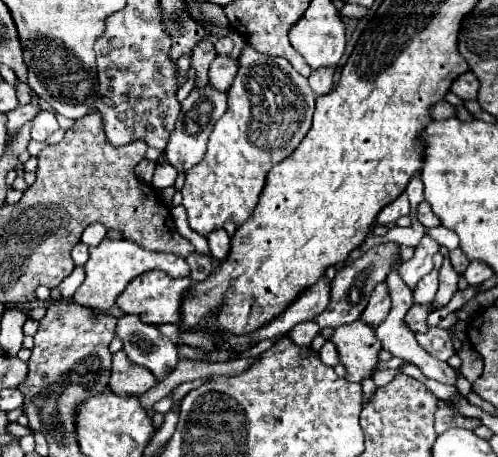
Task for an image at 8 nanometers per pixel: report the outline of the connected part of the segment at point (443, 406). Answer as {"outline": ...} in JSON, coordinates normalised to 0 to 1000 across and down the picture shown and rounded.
{"outline":[[[892,875],[880,884],[880,897],[876,897],[876,945],[888,950],[896,945],[900,937],[908,932],[920,932],[920,937],[940,937],[940,941],[952,941],[964,932],[960,919],[936,919],[928,915],[920,902],[912,902]]]}

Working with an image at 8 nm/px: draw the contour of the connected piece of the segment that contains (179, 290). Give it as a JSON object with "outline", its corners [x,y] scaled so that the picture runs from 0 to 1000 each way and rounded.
{"outline":[[[301,591],[281,604],[273,604],[257,630],[245,639],[245,648],[233,656],[233,670],[253,683],[253,687],[277,687],[285,705],[293,709],[353,709],[361,705],[361,665],[365,665],[365,643],[378,635],[386,621],[382,608],[345,608],[325,591]]]}

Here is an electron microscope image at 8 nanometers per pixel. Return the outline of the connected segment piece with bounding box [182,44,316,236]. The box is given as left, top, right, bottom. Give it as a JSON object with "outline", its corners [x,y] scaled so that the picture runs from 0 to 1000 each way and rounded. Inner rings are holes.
{"outline":[[[498,96],[490,101],[478,162],[458,197],[458,241],[430,271],[410,350],[373,376],[365,451],[378,464],[386,503],[418,516],[426,503],[446,499],[454,481],[478,495],[498,481],[522,438],[542,368],[582,341],[618,293],[631,219],[635,210],[618,188],[618,171],[598,162],[578,131],[530,123]],[[586,175],[594,179],[590,188]],[[558,206],[570,206],[574,223],[598,219],[598,245],[582,236],[562,241]]]}

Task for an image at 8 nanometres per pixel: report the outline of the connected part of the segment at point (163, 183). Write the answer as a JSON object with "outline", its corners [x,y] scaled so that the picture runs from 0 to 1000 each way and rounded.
{"outline":[[[337,354],[329,359],[313,359],[313,376],[309,376],[309,394],[305,403],[313,411],[337,411],[337,407],[349,407],[349,394],[353,394],[353,372],[345,372],[345,363]]]}

